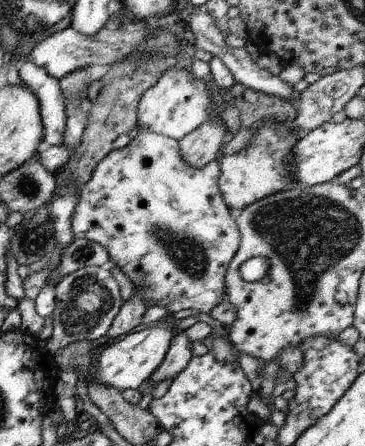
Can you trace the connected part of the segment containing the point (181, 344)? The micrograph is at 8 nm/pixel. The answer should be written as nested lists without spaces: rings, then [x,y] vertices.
[[[178,331],[170,344],[168,350],[161,360],[160,364],[153,370],[152,374],[142,382],[141,389],[150,391],[158,382],[162,380],[176,381],[178,374],[186,368],[186,364],[192,356],[190,356],[190,349],[192,343],[183,331]]]

